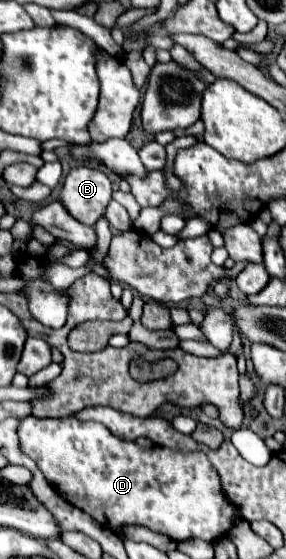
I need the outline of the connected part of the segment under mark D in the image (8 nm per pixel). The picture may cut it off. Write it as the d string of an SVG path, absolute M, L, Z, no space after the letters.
M28 415L20 419L18 437L22 453L30 455L30 459L38 463L38 469L46 475L50 487L54 487L58 495L74 503L74 507L86 511L92 519L96 519L110 531L120 531L120 527L126 525L142 525L174 541L216 541L218 537L228 535L236 521L242 521L240 507L228 501L222 491L220 477L214 471L214 465L210 463L210 459L206 459L202 451L182 453L162 445L146 449L140 447L136 441L126 443L124 439L116 439L116 435L110 435L110 429L102 423L80 421L76 417L38 419L34 415Z

